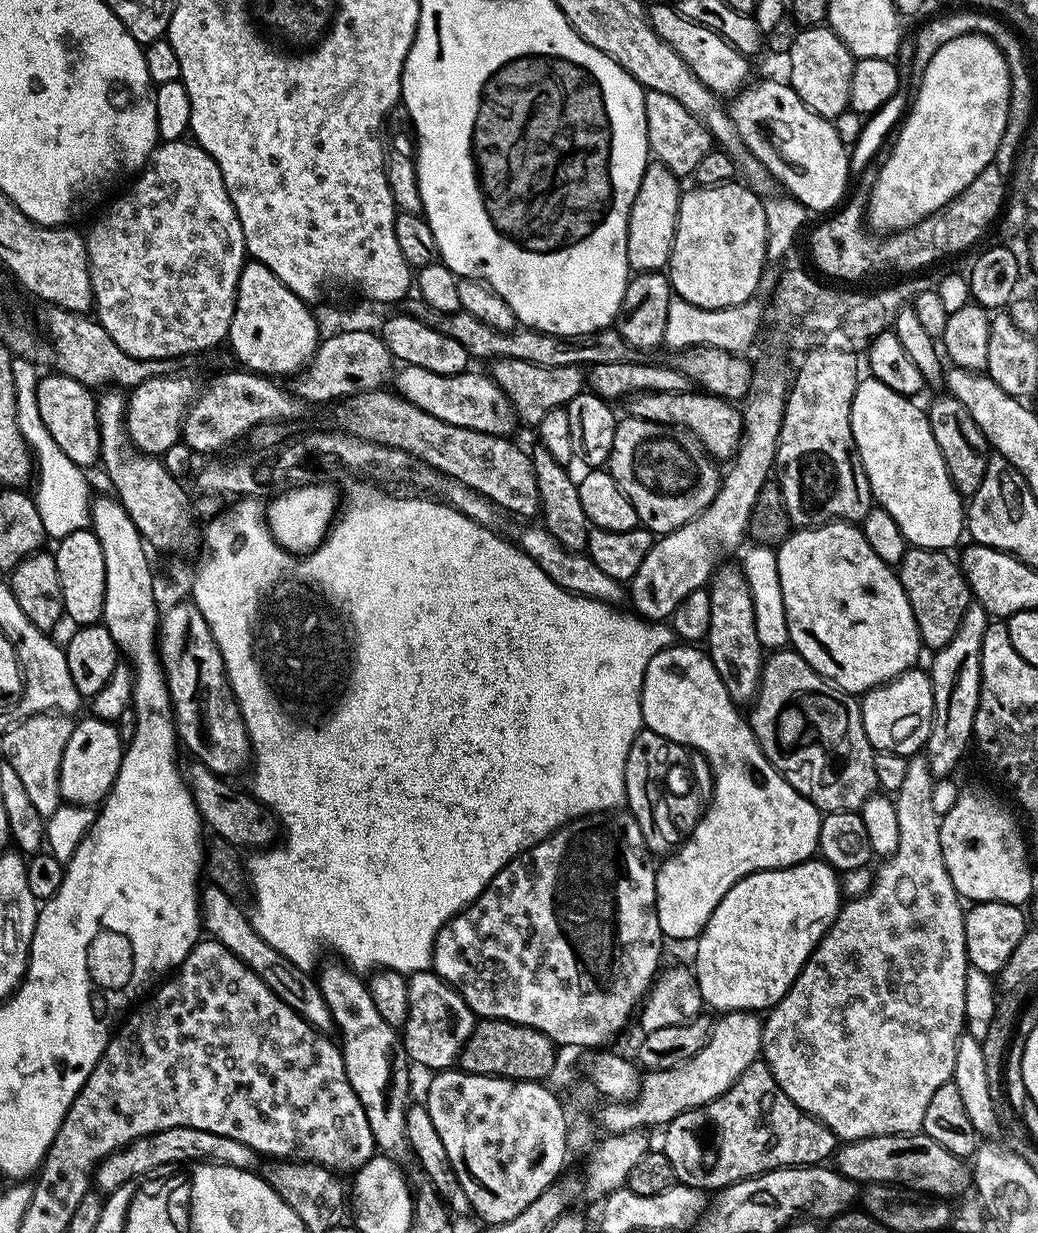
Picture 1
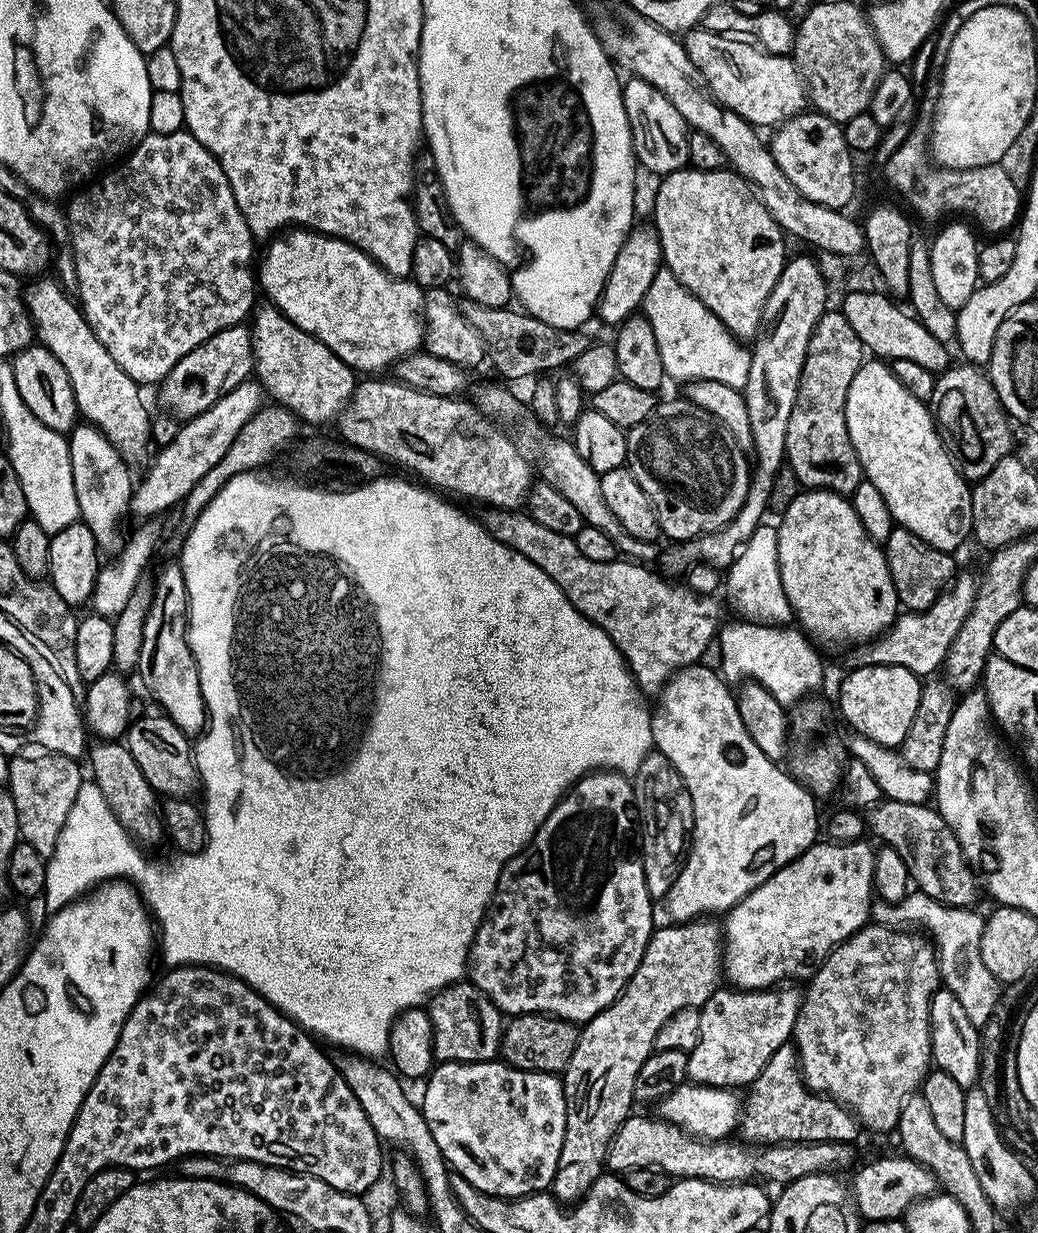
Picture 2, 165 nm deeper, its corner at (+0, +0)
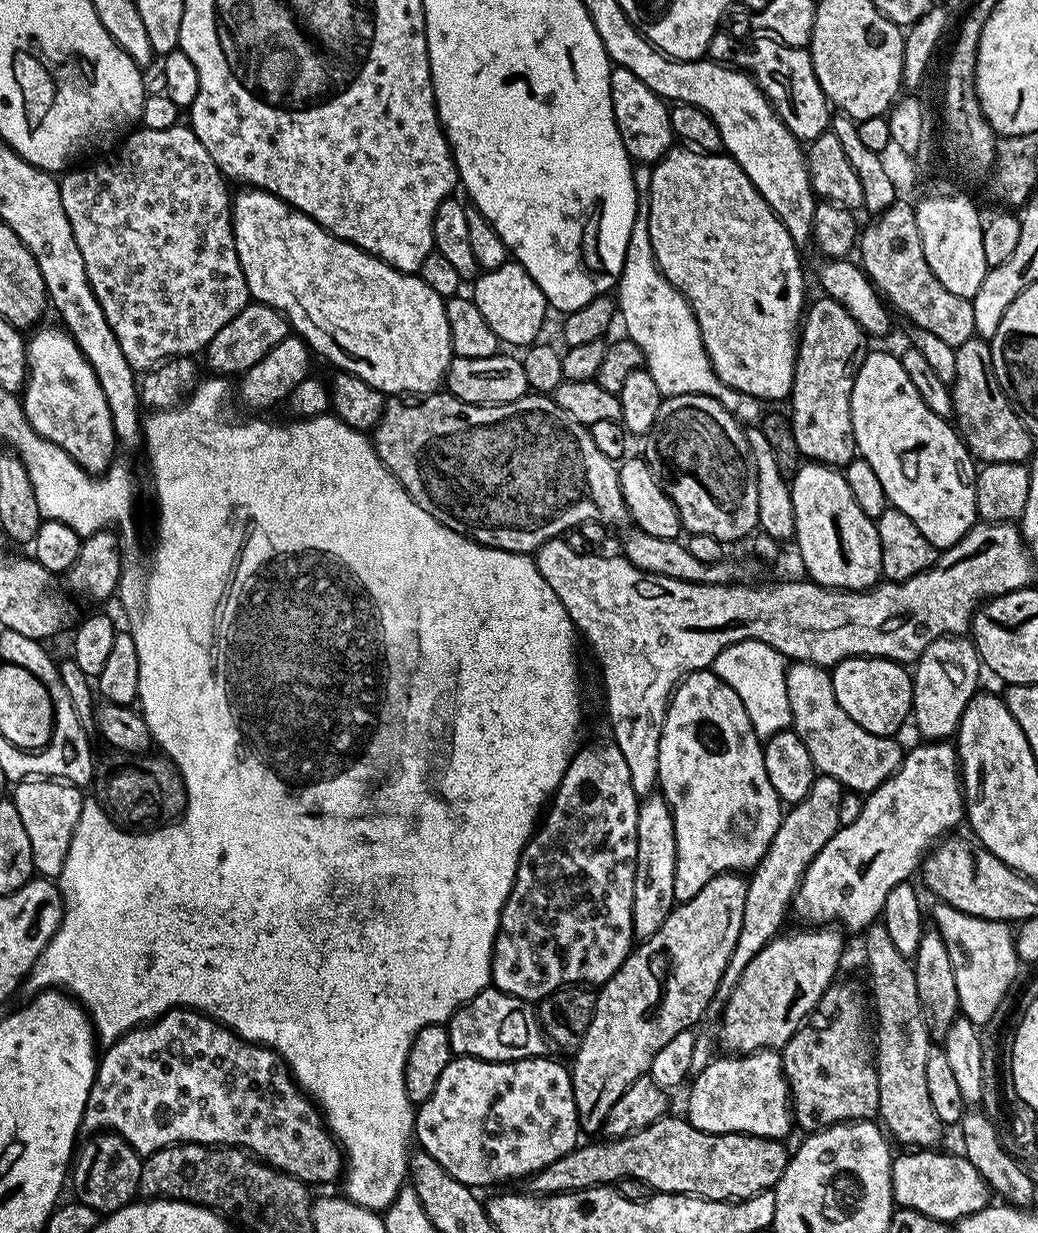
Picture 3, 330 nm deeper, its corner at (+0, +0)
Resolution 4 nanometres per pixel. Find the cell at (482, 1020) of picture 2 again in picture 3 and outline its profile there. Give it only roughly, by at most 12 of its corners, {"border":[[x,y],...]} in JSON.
{"border":[[494,986],[446,1027],[456,1056],[531,1060],[550,1041],[529,1001]]}

